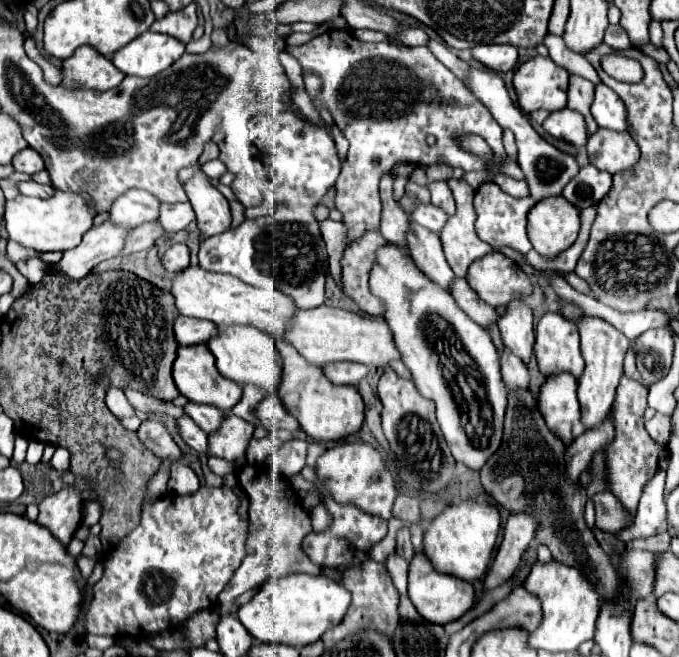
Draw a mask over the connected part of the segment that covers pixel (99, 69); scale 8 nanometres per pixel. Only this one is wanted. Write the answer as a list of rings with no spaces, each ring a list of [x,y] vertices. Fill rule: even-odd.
[[[80,46],[74,56],[64,60],[62,66],[62,86],[68,88],[90,88],[90,90],[110,90],[124,80],[120,72],[106,56],[96,52],[92,46]]]

